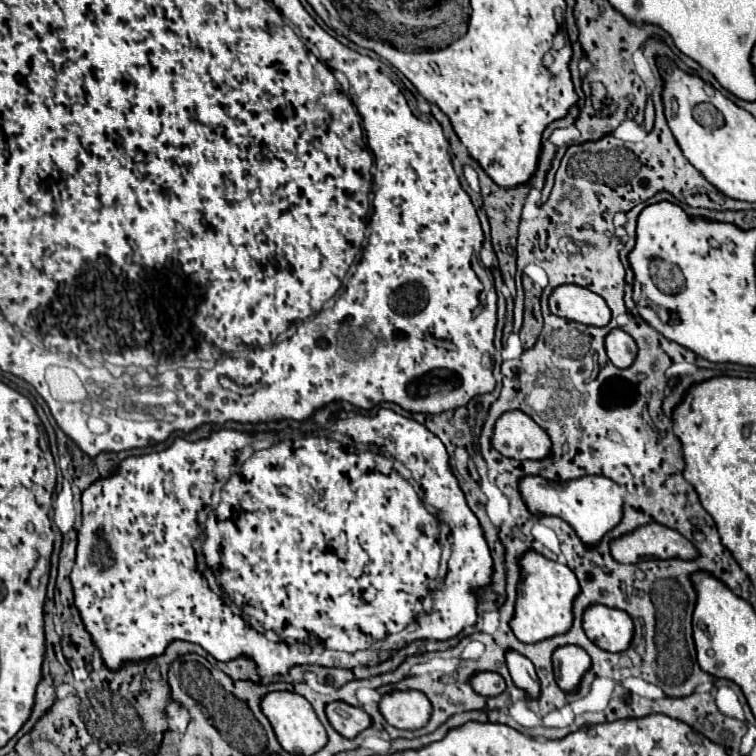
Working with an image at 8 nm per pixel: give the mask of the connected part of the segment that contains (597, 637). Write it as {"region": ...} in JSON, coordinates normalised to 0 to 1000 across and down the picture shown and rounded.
{"region":[[[782,802],[774,810],[771,831],[776,844],[803,862],[829,860],[840,839],[837,817],[824,807],[803,802]]]}

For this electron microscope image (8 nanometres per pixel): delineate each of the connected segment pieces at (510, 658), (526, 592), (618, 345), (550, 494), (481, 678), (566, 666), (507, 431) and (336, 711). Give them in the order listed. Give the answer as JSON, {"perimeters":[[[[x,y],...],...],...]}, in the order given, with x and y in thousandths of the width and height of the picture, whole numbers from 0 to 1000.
{"perimeters":[[[[679,860],[673,865],[668,865],[668,870],[671,870],[671,884],[676,889],[681,907],[689,910],[697,923],[705,923],[705,926],[713,923],[716,905],[713,905],[713,897],[710,897],[710,889],[708,889],[708,881],[702,878],[702,873]]],[[[700,728],[694,738],[689,738],[689,770],[684,786],[681,815],[676,831],[689,849],[708,852],[737,839],[750,839],[758,828],[758,794],[766,788],[769,775],[763,762],[753,754],[753,749],[718,738],[716,733]]],[[[813,434],[806,439],[806,444],[800,447],[800,458],[803,458],[806,476],[816,487],[832,487],[843,474],[840,450],[829,439],[824,439],[821,434]]],[[[700,630],[689,635],[689,653],[705,680],[729,680],[745,685],[776,725],[787,725],[795,712],[824,685],[821,646],[800,630],[771,630],[755,638],[726,638],[716,630]]],[[[634,889],[623,897],[623,907],[636,921],[660,921],[668,913],[668,899],[652,889]]],[[[742,854],[742,860],[731,865],[731,884],[739,910],[755,918],[766,913],[774,889],[782,884],[782,870],[766,854]]],[[[676,542],[657,556],[652,593],[681,608],[724,608],[731,603],[726,574],[697,548]]],[[[438,929],[433,934],[433,947],[438,960],[454,974],[454,976],[470,976],[475,968],[480,968],[483,963],[488,963],[491,947],[472,937],[472,934],[462,934],[456,929]]]]}

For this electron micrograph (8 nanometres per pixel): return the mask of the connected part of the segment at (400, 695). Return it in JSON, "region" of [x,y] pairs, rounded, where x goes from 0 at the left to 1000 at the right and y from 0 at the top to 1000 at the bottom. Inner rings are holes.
{"region":[[[541,913],[507,921],[501,929],[501,939],[517,960],[530,966],[554,966],[567,955],[573,934],[562,923],[562,918]]]}

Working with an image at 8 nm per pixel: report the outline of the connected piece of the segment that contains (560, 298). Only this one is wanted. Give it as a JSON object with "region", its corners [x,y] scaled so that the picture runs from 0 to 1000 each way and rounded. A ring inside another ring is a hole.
{"region":[[[758,376],[731,384],[726,407],[742,421],[779,431],[803,431],[808,426],[808,407],[803,399],[782,384],[769,384],[769,378]]]}

